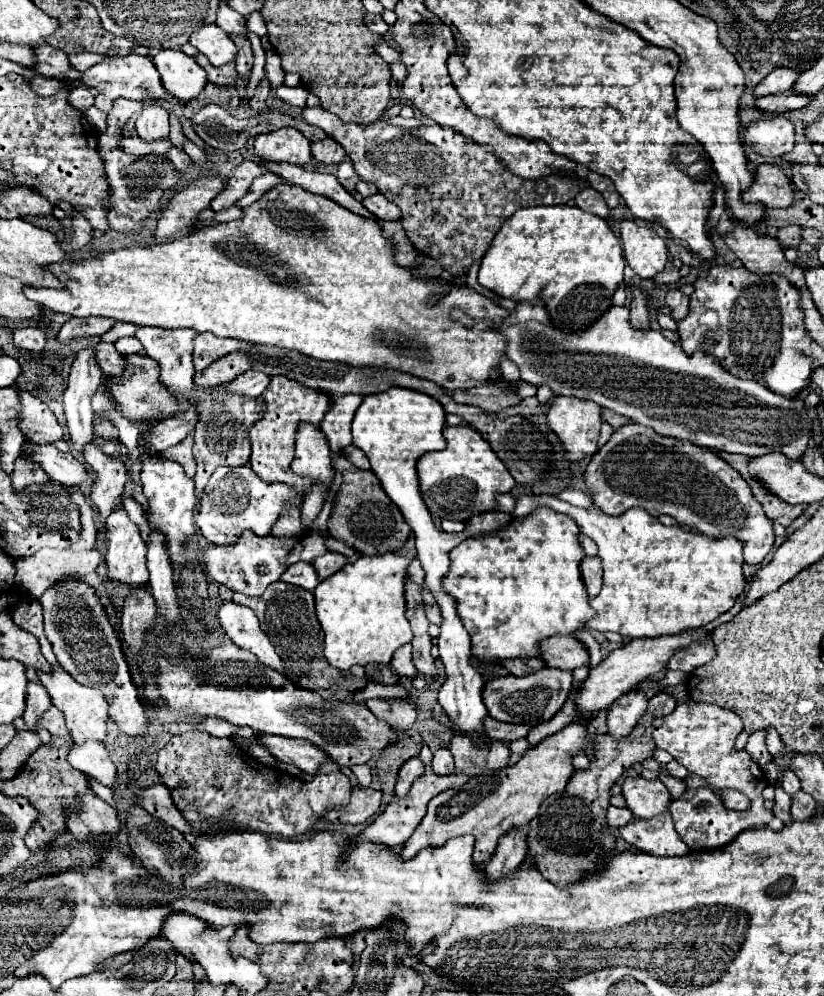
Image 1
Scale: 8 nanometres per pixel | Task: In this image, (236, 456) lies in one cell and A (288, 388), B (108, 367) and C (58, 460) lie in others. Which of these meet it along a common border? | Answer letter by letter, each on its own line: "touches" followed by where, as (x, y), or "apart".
A: touches (249, 428)
B: apart
C: apart

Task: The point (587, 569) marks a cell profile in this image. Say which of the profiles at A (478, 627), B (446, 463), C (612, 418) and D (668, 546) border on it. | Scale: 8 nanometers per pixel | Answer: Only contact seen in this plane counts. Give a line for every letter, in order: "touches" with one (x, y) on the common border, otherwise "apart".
A: touches (582, 579)
B: apart
C: apart
D: touches (602, 575)

